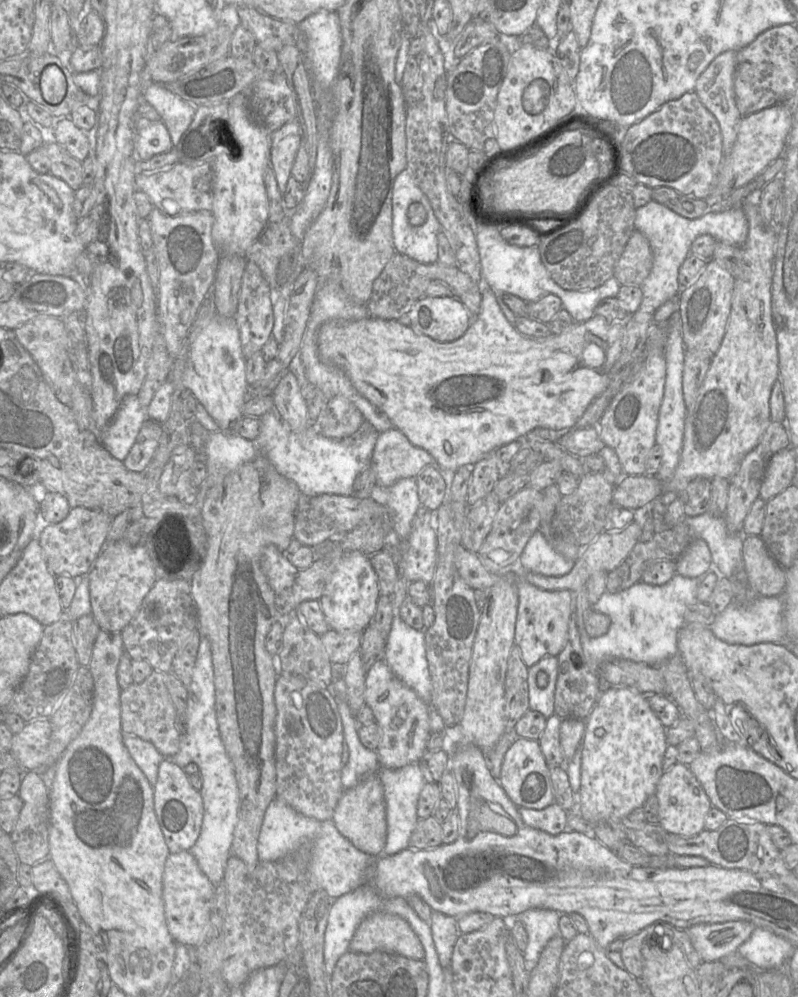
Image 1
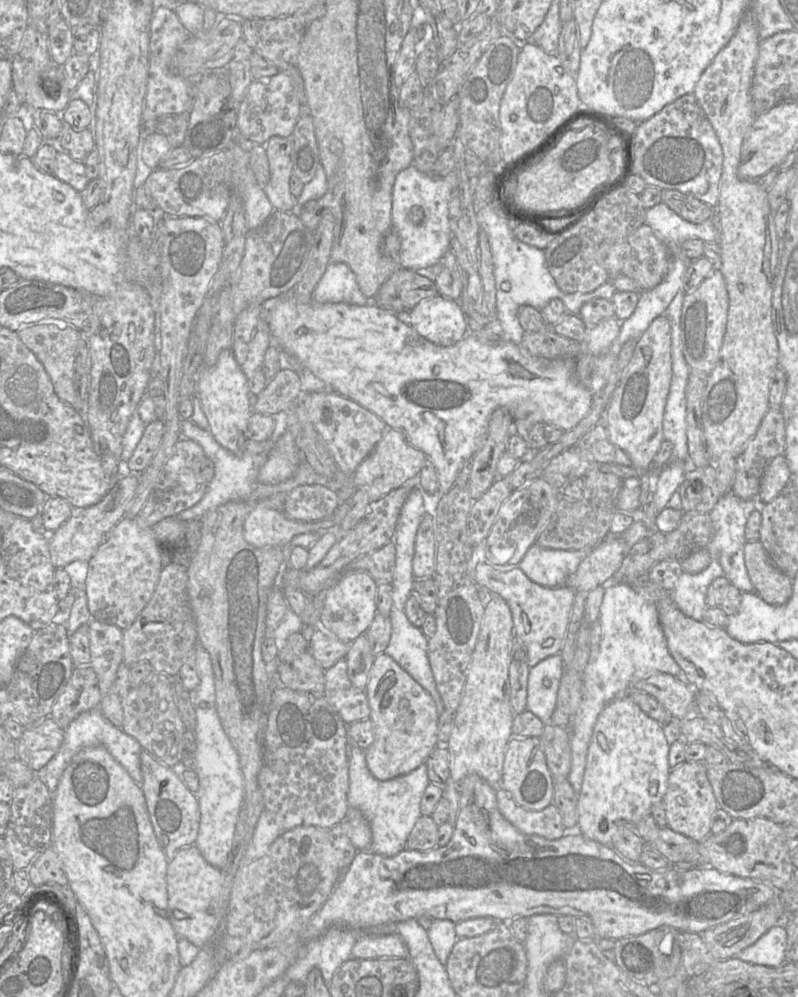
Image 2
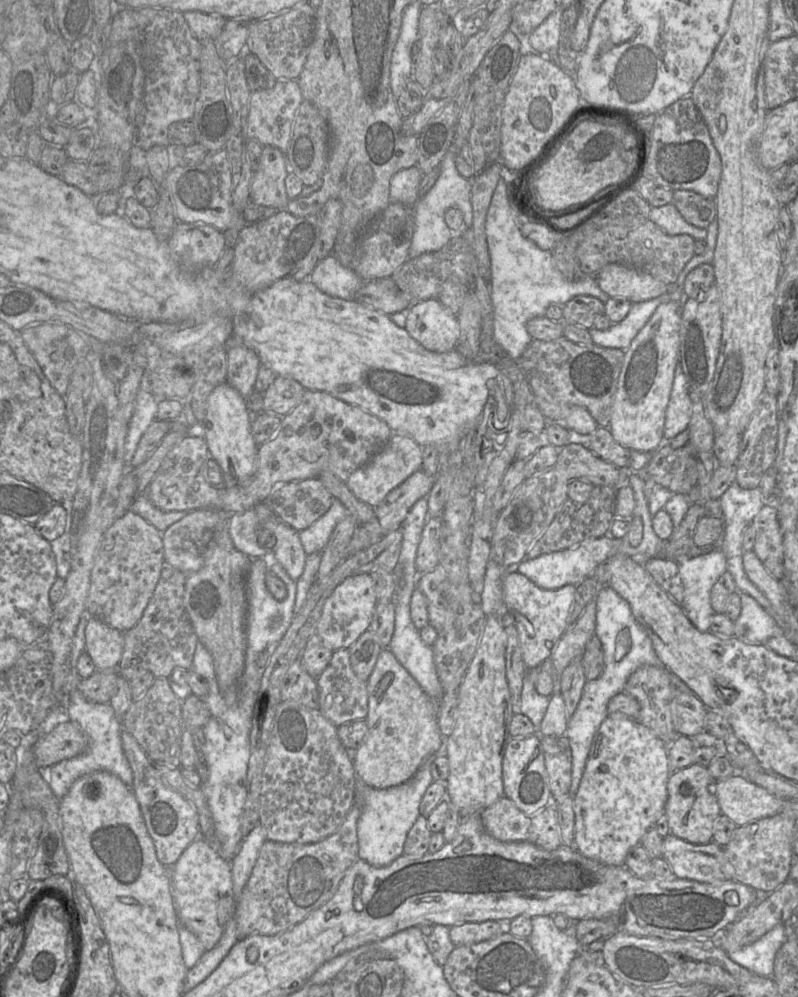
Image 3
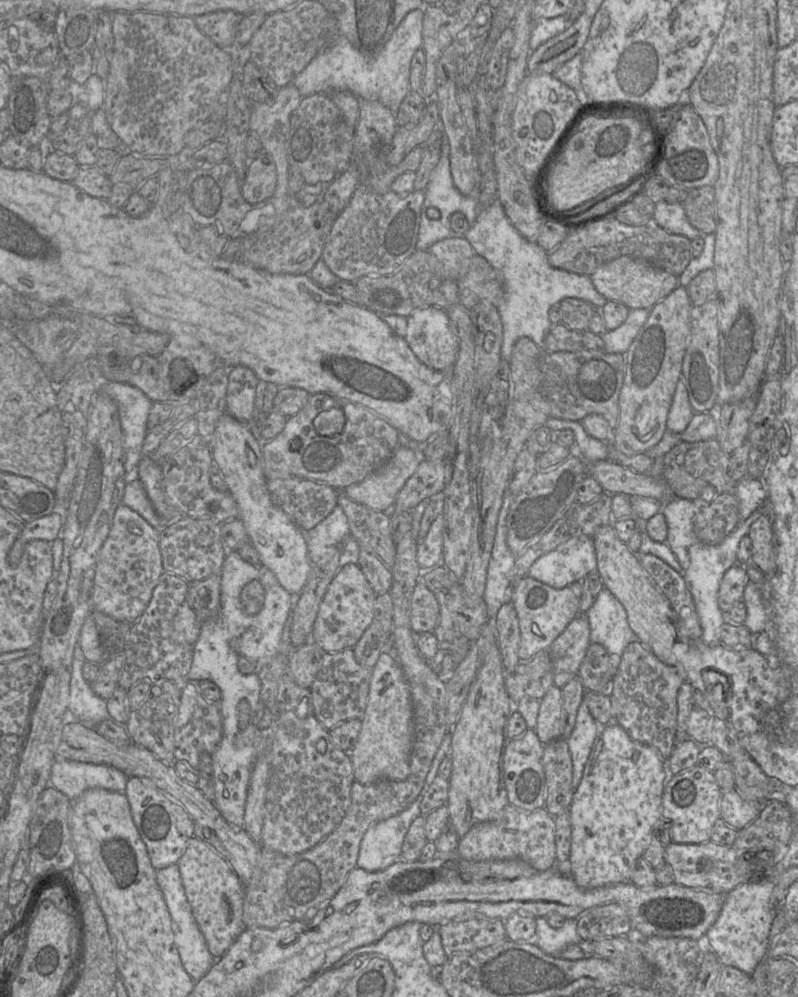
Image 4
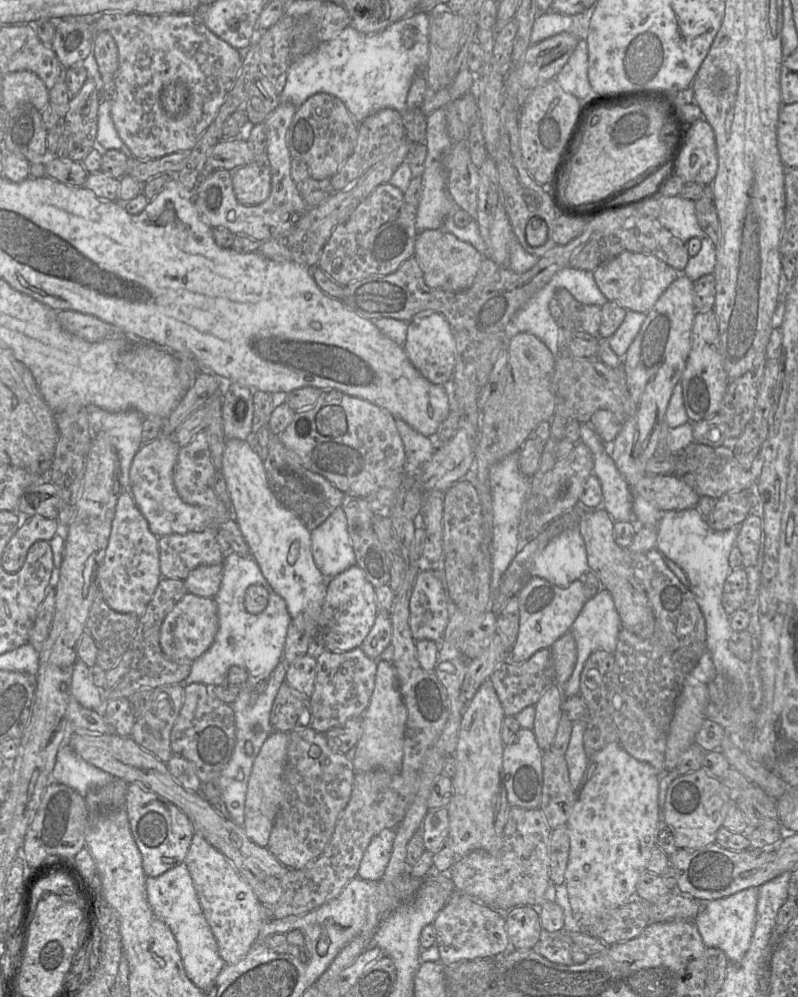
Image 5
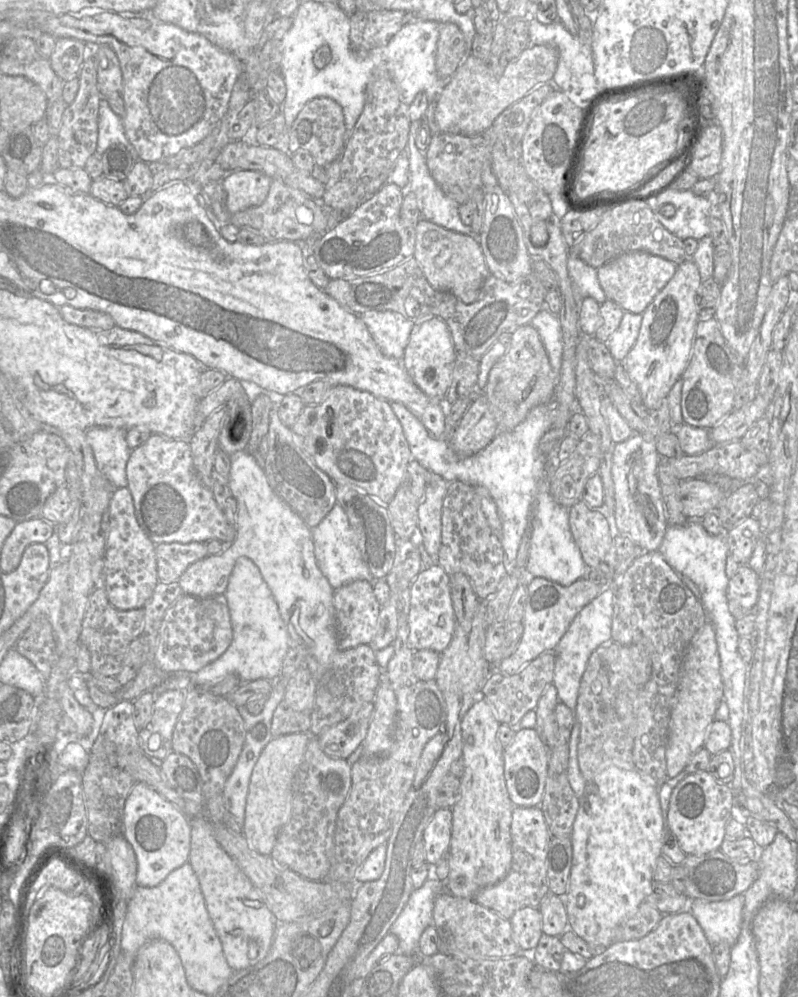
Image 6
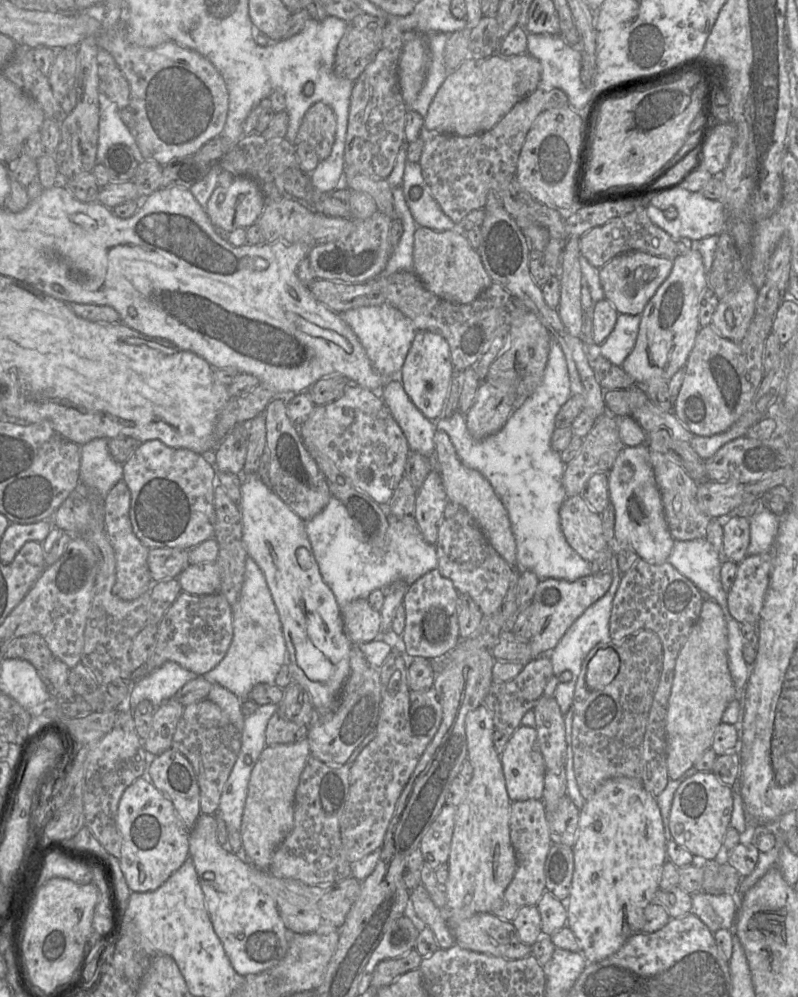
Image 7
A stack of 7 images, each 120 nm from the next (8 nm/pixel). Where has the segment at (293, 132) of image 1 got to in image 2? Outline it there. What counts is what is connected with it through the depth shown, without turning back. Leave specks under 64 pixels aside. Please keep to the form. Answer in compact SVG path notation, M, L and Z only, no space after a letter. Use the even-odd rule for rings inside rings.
M272 136L264 145L270 179L263 190L274 210L296 211L297 198L289 190L292 175L292 138Z

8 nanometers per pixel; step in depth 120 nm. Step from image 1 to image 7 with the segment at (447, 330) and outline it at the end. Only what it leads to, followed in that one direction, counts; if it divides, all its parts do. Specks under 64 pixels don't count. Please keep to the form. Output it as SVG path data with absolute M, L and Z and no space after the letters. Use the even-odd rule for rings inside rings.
M417 331L399 374L404 389L414 405L431 421L444 414L454 367L450 347L445 338L432 331Z

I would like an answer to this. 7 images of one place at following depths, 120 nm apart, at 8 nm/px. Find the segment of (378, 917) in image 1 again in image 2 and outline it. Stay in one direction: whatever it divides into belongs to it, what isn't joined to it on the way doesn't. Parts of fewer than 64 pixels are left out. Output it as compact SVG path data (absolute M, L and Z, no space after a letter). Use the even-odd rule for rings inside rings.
M361 934L352 949L354 959L408 958L409 950L398 934Z

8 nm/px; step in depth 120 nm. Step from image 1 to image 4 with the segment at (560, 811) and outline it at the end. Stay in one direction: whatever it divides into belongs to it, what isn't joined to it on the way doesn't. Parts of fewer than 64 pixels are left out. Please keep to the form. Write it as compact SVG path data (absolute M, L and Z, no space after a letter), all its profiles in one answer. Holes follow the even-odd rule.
M508 803L498 819L473 825L459 840L457 852L463 859L476 862L520 859L546 871L556 864L555 817L545 807L527 811Z

